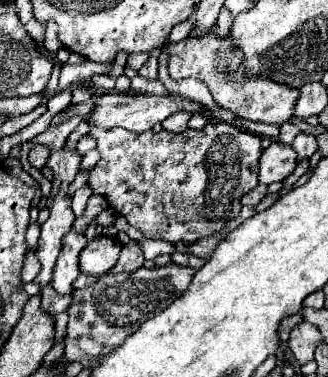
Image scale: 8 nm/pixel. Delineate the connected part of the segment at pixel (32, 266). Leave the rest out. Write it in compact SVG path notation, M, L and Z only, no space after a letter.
M38 246L26 255L21 276L25 284L33 281L41 269L41 264L36 256L37 249Z

